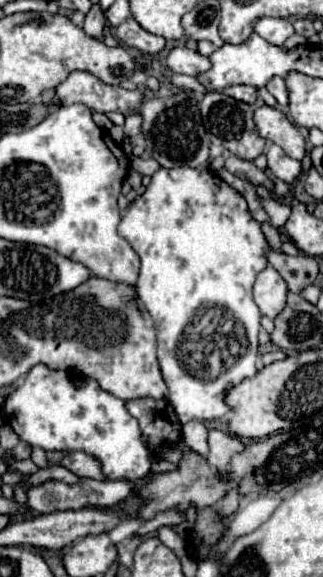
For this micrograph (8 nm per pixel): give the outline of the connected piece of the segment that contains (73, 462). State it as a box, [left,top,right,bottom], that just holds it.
[61,452,101,480]

